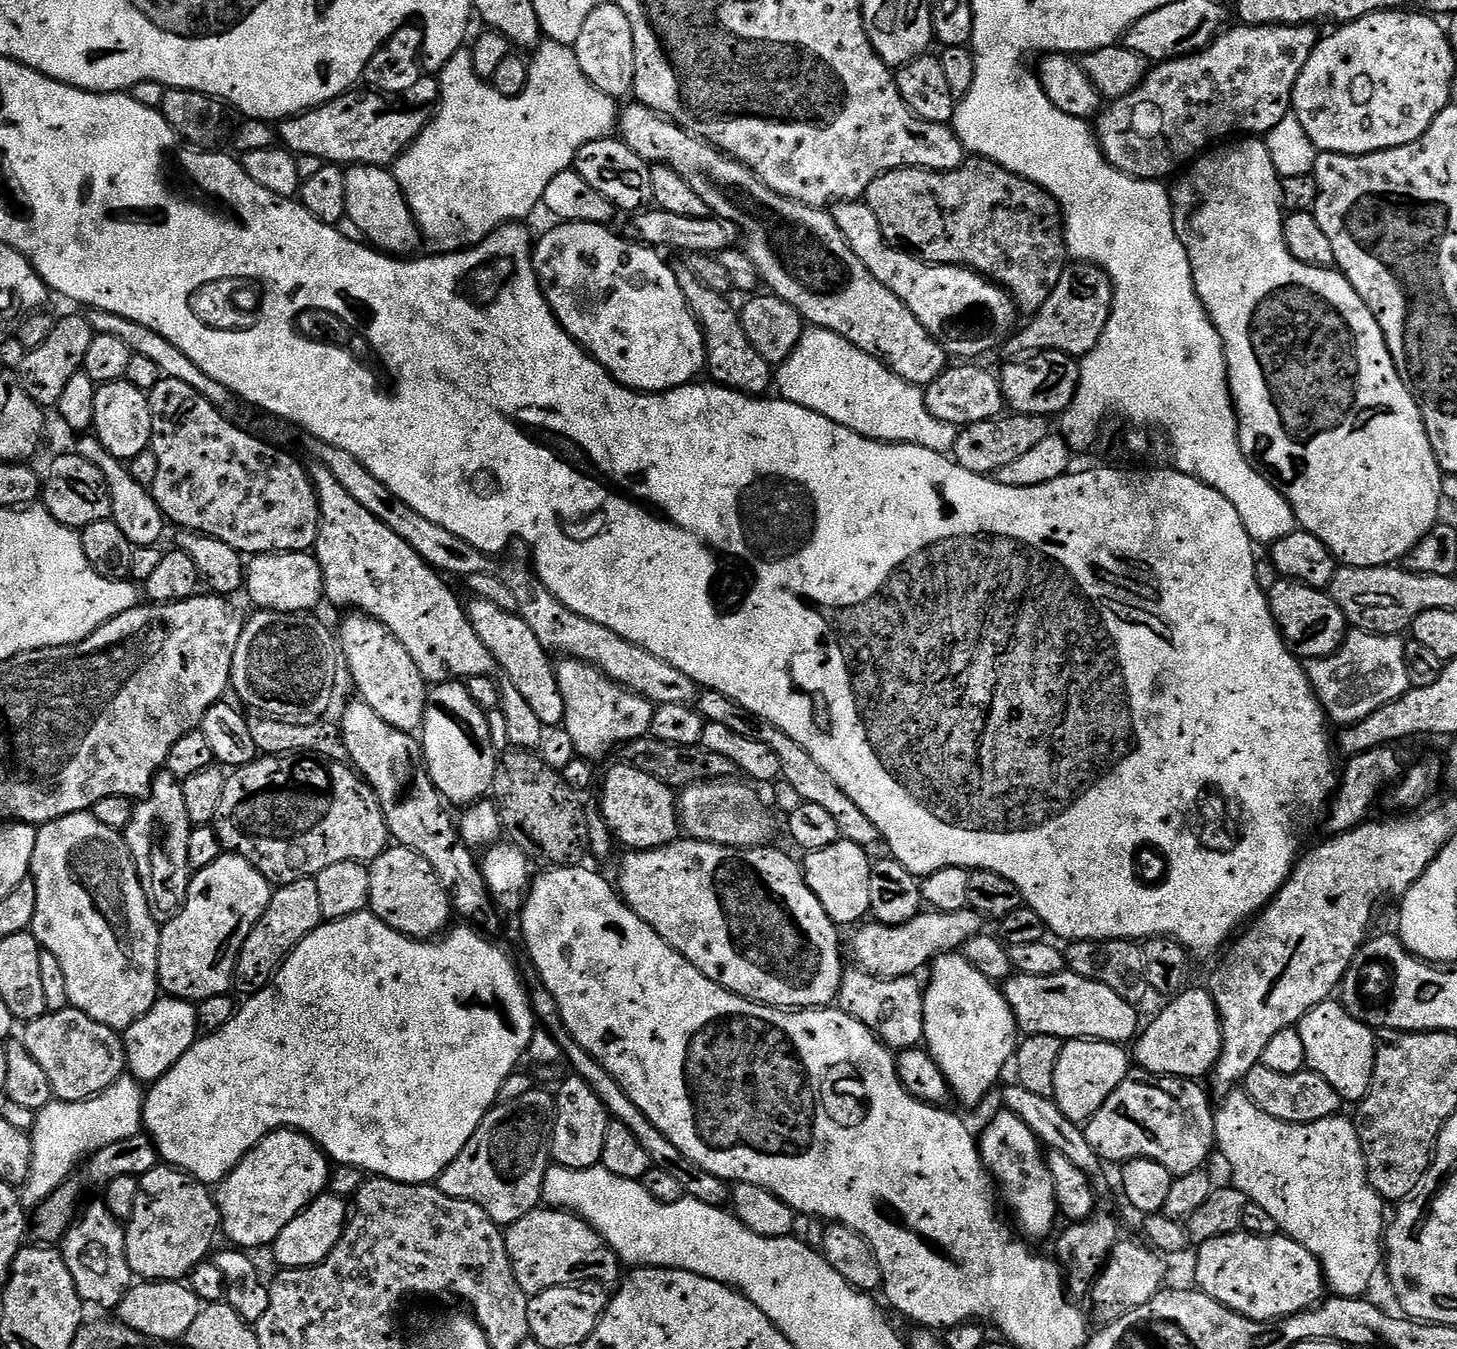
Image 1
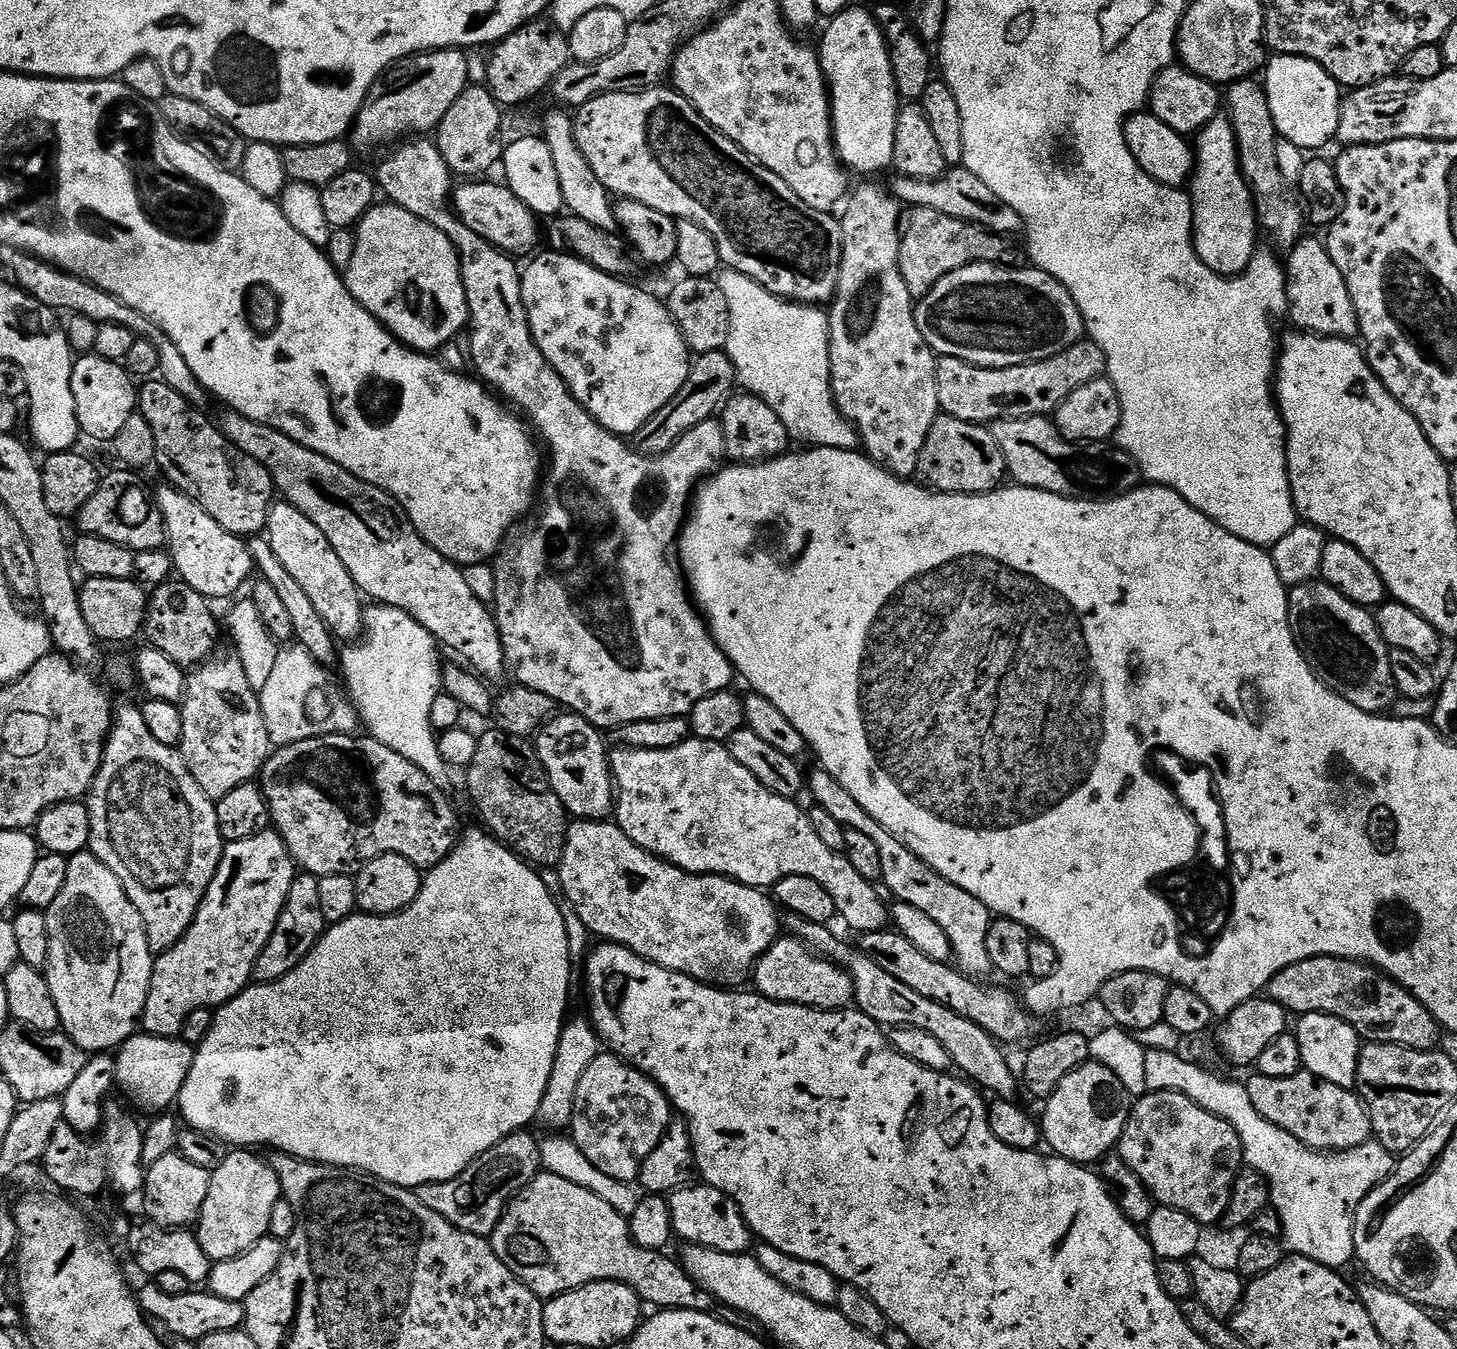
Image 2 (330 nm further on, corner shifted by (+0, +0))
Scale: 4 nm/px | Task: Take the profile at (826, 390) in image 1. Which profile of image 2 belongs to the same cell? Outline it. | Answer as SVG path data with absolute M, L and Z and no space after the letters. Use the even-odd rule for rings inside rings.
M721 271L718 283L730 306L726 351L734 362L739 387L747 395L762 398L782 418L782 426L795 443L800 443L797 445L859 449L855 426L841 414L832 397L828 312L820 306L782 300L741 272Z

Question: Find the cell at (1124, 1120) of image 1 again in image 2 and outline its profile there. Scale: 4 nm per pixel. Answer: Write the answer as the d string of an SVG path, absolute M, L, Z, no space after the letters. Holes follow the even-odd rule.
M1147 1092L1131 1105L1118 1155L1142 1178L1157 1205L1177 1208L1201 1226L1216 1226L1230 1206L1236 1175L1244 1164L1242 1142L1222 1118L1202 1110L1181 1092Z

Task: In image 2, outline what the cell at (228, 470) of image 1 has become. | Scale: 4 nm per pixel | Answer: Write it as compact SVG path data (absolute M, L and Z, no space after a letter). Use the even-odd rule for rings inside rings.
M148 378L139 385L138 412L150 422L156 439L155 467L164 471L171 487L194 498L222 530L241 538L261 535L274 503L272 476L266 466L231 444L215 423L207 424L195 416L200 414L188 411L192 411L188 400L164 380Z

